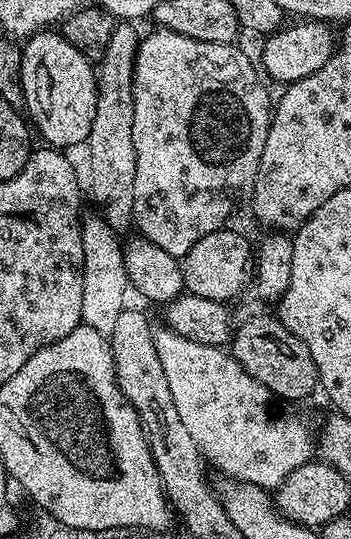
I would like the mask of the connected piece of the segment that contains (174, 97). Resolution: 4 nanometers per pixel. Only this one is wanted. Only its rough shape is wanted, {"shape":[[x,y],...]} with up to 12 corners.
{"shape":[[157,27],[134,228],[182,258],[256,179],[273,101],[235,43]]}

